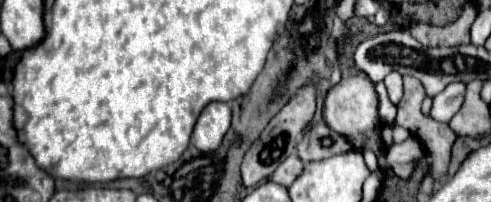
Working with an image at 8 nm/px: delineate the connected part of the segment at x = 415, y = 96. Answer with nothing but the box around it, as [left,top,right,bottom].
[396,75,456,179]

